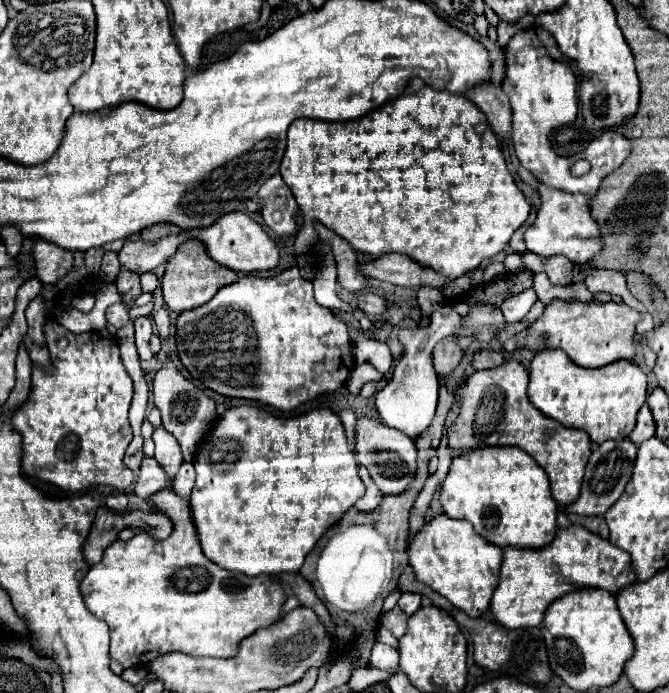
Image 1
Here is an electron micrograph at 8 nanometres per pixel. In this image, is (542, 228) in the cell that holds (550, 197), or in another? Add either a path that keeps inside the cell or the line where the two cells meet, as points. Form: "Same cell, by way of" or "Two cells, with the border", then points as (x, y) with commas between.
Same cell, by way of (549, 213)

